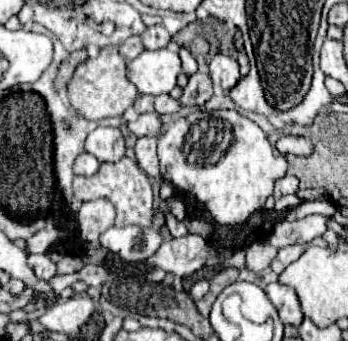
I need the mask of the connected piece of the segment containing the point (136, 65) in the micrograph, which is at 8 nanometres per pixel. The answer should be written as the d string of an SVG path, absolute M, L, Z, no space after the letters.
M159 49L159 51L143 51L139 57L127 63L127 79L137 87L139 93L147 95L161 95L169 93L177 85L177 75L181 73L181 59L177 51Z

